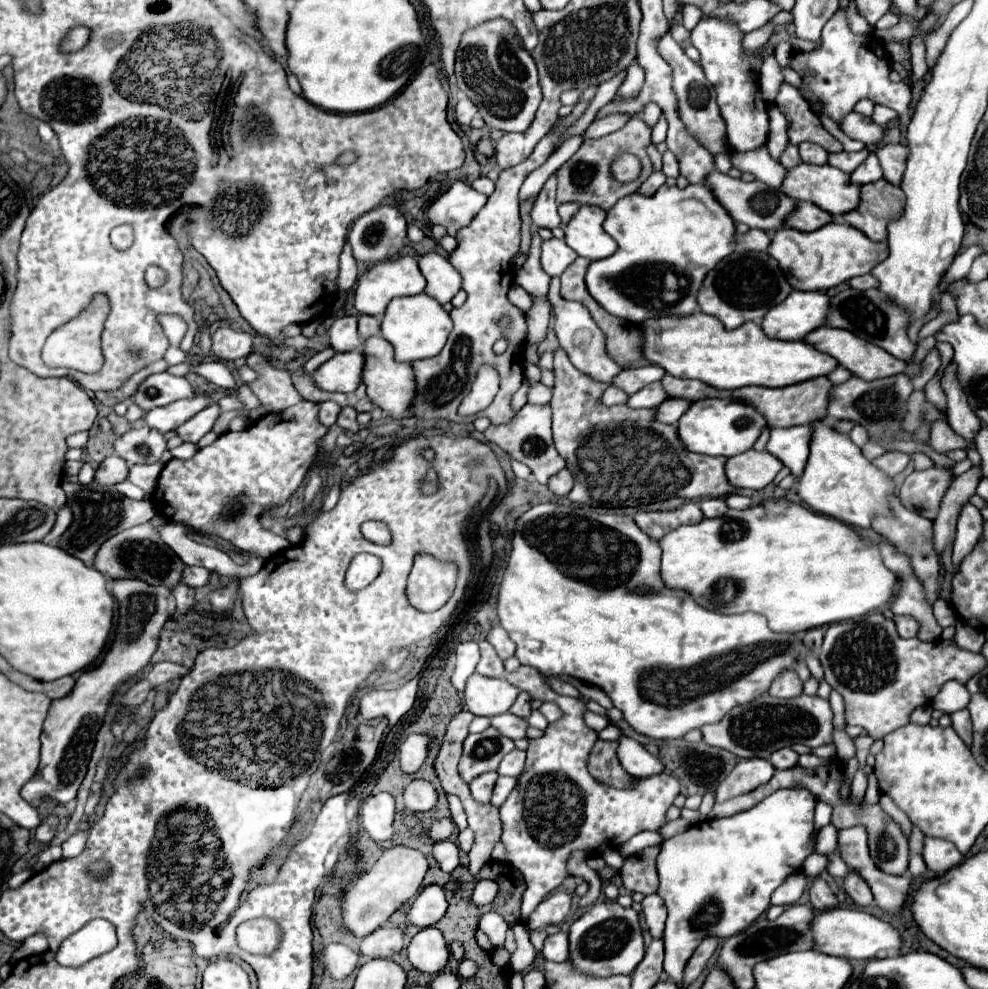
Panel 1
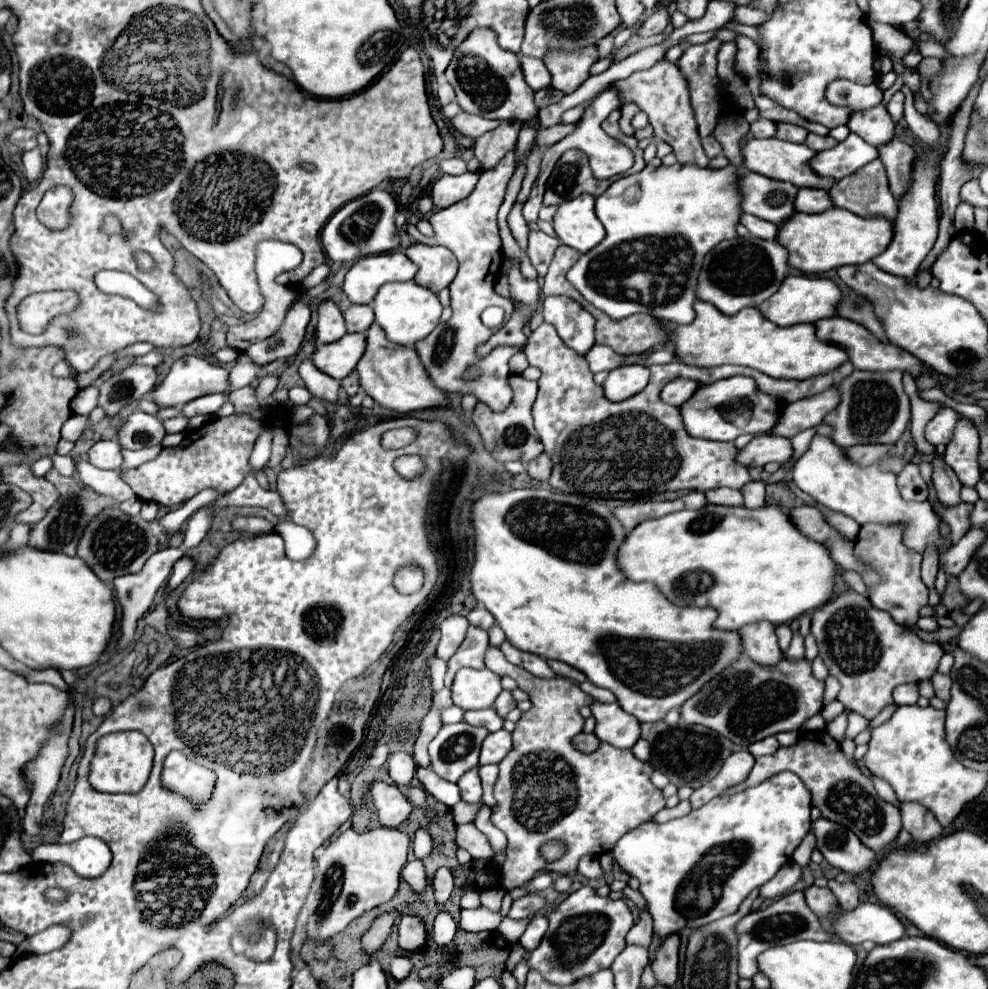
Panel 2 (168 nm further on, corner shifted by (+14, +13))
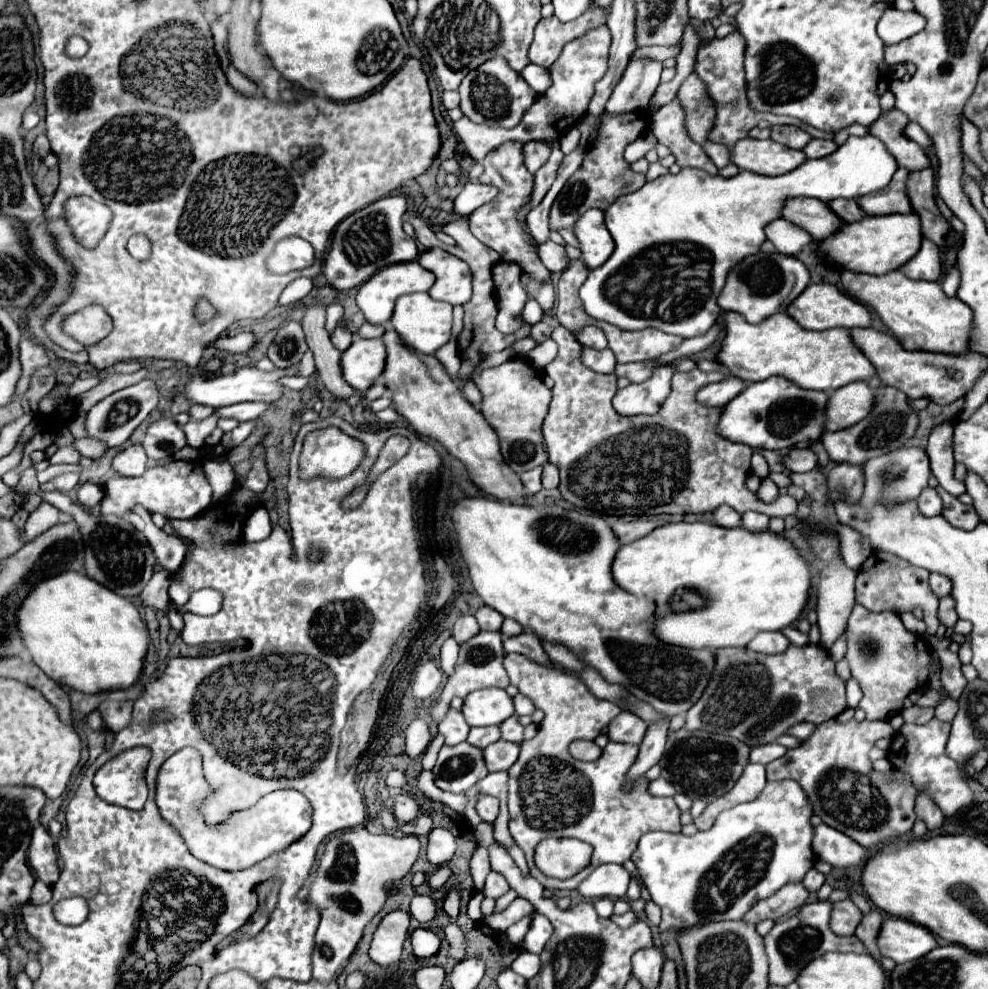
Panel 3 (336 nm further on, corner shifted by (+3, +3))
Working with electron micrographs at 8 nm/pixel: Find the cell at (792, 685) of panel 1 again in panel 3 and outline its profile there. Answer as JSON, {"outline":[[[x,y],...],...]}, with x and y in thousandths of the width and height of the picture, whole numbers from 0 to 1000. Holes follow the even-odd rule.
{"outline":[[[770,638],[758,648],[756,654],[760,658],[784,662],[784,660],[793,660],[799,654],[799,646],[790,638]]]}

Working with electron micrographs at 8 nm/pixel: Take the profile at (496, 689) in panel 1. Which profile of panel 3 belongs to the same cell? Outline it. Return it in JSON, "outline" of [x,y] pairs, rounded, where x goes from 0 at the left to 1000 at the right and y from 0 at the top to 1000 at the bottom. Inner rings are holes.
{"outline":[[[487,697],[471,705],[467,721],[475,735],[495,735],[507,733],[521,719],[517,705],[509,697]]]}

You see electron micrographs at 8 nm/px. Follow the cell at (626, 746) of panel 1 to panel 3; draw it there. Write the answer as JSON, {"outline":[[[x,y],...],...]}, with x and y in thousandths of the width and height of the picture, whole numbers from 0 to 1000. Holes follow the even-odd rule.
{"outline":[[[629,719],[618,731],[616,731],[616,747],[624,749],[624,751],[643,751],[647,753],[653,745],[655,739],[655,731],[651,727],[647,727],[645,723],[637,721],[637,719]]]}

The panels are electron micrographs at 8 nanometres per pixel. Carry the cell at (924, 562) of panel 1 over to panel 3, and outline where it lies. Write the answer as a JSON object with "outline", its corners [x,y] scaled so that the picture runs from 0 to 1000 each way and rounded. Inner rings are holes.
{"outline":[[[888,557],[888,561],[882,561],[873,571],[871,577],[867,581],[867,602],[865,608],[871,610],[873,614],[878,614],[880,618],[924,618],[924,614],[932,614],[936,624],[936,632],[938,633],[936,643],[946,642],[946,636],[950,632],[948,626],[948,610],[950,606],[942,600],[940,596],[940,577],[930,575],[920,571],[918,567],[900,561],[900,559],[892,559]]]}

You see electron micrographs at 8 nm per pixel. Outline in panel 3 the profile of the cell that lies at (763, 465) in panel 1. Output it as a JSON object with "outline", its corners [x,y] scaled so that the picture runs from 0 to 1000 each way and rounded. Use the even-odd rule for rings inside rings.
{"outline":[[[801,454],[795,462],[795,472],[803,478],[815,478],[827,472],[827,460],[821,454]]]}

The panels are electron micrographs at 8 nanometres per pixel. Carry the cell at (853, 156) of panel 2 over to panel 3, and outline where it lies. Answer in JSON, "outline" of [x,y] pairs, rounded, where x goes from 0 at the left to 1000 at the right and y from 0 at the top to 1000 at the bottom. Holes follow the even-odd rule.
{"outline":[[[861,137],[839,159],[817,161],[813,167],[793,177],[774,179],[760,173],[748,173],[744,179],[732,181],[730,177],[722,179],[716,173],[695,169],[689,171],[687,177],[675,175],[673,179],[657,183],[647,193],[627,199],[612,213],[612,225],[622,244],[622,254],[608,270],[596,274],[594,284],[586,292],[590,310],[598,321],[627,329],[629,333],[637,335],[661,331],[673,337],[687,339],[691,343],[712,339],[724,329],[724,325],[730,319],[726,300],[736,284],[738,272],[752,264],[752,260],[764,258],[770,252],[770,248],[776,244],[774,228],[778,228],[790,217],[793,205],[797,201],[867,201],[898,189],[908,169],[910,167],[906,159],[902,159],[892,141],[884,137]]]}

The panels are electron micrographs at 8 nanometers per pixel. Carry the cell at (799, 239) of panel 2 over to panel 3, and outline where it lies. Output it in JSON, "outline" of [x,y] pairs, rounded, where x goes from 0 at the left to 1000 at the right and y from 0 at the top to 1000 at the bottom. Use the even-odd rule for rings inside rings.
{"outline":[[[924,215],[920,217],[902,217],[902,219],[876,219],[867,225],[857,225],[849,232],[843,240],[831,244],[829,256],[849,272],[861,272],[865,276],[882,276],[882,278],[896,278],[900,274],[910,272],[916,268],[932,248],[932,232],[930,219]]]}

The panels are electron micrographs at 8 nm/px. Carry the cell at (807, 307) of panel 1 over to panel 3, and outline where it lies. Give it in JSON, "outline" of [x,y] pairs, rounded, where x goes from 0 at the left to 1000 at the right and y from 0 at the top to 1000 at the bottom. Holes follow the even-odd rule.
{"outline":[[[821,286],[797,312],[797,316],[815,333],[841,333],[841,331],[882,331],[882,316],[880,312],[861,302],[859,298],[851,296],[841,286]]]}

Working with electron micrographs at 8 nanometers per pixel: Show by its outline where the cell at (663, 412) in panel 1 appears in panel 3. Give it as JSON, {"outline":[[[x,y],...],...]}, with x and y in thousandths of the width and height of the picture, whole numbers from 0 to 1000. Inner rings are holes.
{"outline":[[[736,381],[734,385],[728,387],[720,387],[716,391],[712,391],[705,397],[705,405],[720,410],[720,412],[732,412],[736,410],[742,401],[746,401],[750,395],[754,393],[754,387],[746,381]]]}

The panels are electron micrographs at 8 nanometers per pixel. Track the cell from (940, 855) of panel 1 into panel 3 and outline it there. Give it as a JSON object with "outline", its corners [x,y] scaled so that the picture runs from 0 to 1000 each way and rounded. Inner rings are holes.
{"outline":[[[932,800],[928,804],[928,812],[926,812],[926,822],[930,828],[934,828],[938,832],[938,838],[944,840],[948,836],[952,836],[954,832],[954,820],[946,814],[946,810],[942,810],[942,806],[938,804],[938,800]]]}

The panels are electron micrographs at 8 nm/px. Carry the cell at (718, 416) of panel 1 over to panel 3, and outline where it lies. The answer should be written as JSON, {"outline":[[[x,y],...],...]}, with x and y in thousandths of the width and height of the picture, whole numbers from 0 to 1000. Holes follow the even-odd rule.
{"outline":[[[778,381],[768,387],[758,387],[754,395],[750,395],[742,405],[738,405],[732,412],[726,436],[738,446],[754,448],[762,454],[801,454],[811,446],[827,446],[835,438],[833,426],[835,426],[835,414],[837,414],[839,399],[835,395],[819,395],[807,391],[803,385],[797,385],[795,381]]]}

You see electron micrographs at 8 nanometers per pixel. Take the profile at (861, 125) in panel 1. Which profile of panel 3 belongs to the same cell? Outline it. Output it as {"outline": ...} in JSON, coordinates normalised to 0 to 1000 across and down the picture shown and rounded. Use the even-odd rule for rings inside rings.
{"outline":[[[904,110],[900,112],[900,116],[890,118],[882,126],[882,137],[890,139],[898,147],[902,157],[908,161],[910,169],[916,169],[920,173],[938,171],[942,167],[940,159],[924,141],[916,137],[918,124],[920,120],[910,110]]]}

